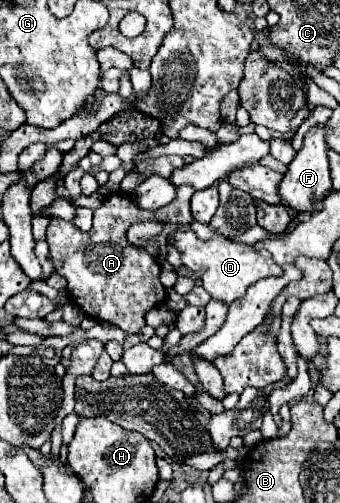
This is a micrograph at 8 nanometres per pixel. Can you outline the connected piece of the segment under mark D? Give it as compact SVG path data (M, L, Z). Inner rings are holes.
M192 230L176 232L172 236L176 242L176 248L182 254L182 264L186 264L192 272L202 272L202 276L200 276L202 286L210 294L212 300L220 300L224 304L230 304L232 300L244 296L246 288L256 284L258 280L282 274L282 268L276 262L272 262L270 258L262 258L250 246L240 244L240 242L232 242L224 236L212 238L208 242L196 238L196 234Z

